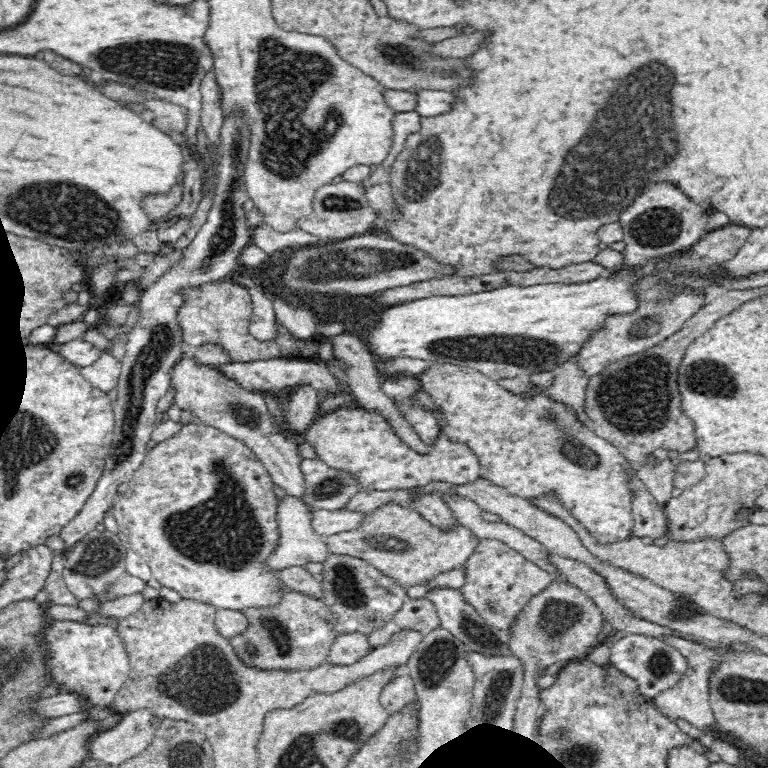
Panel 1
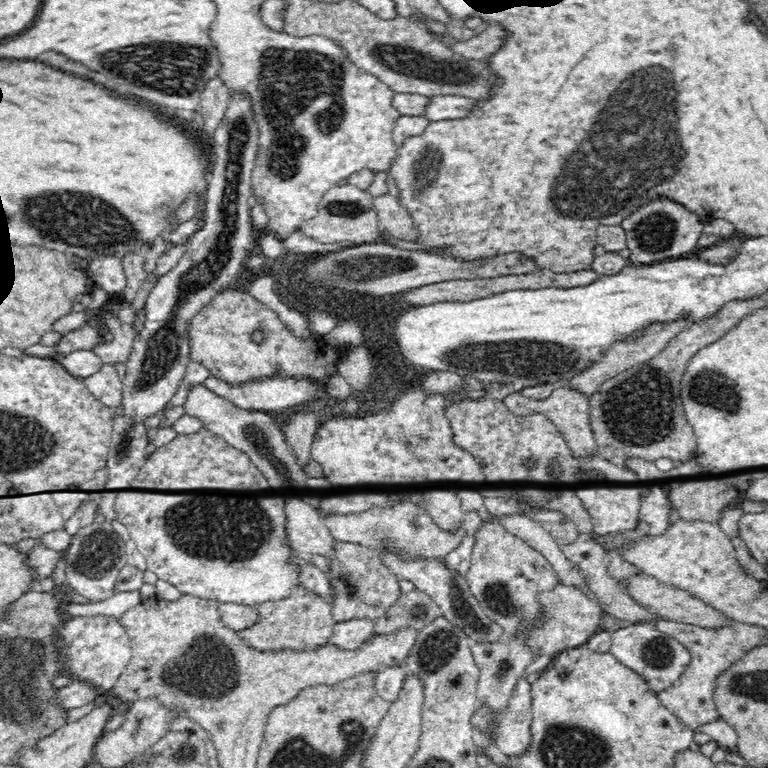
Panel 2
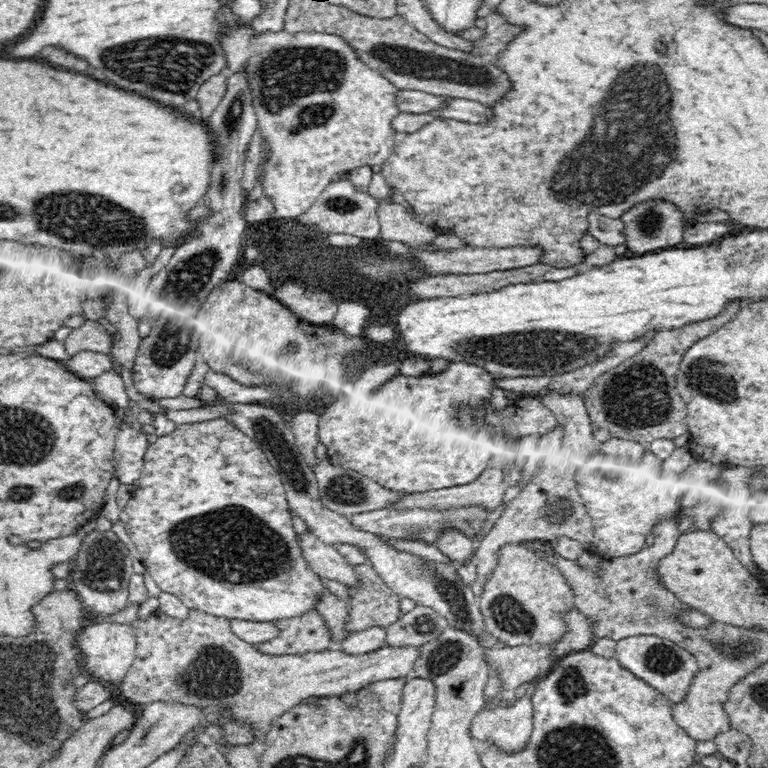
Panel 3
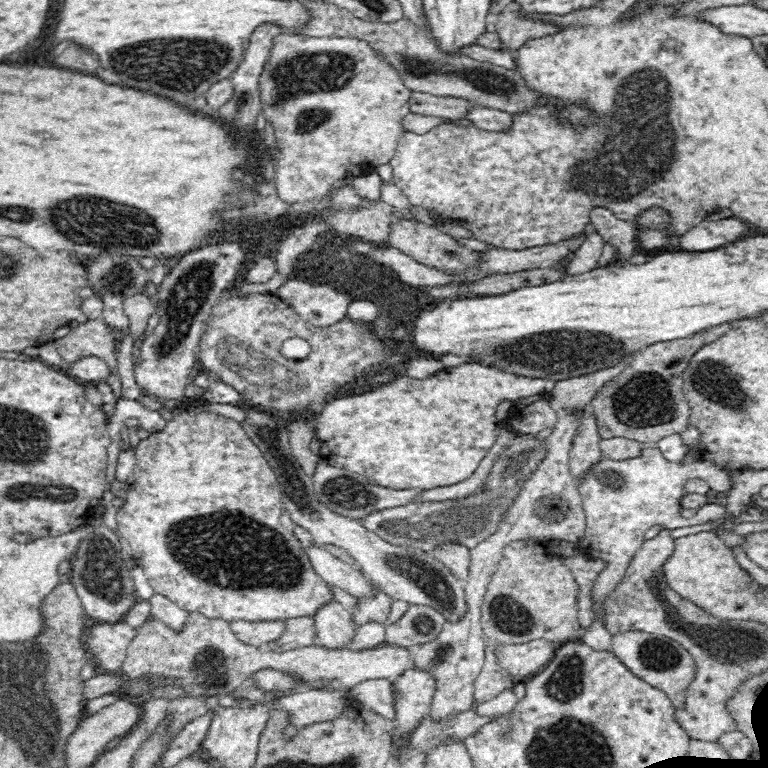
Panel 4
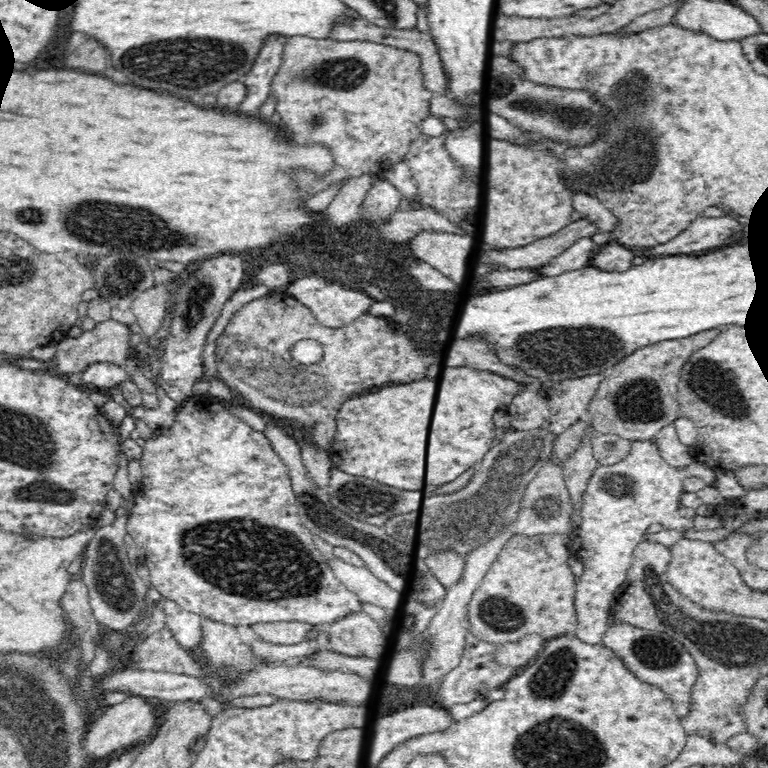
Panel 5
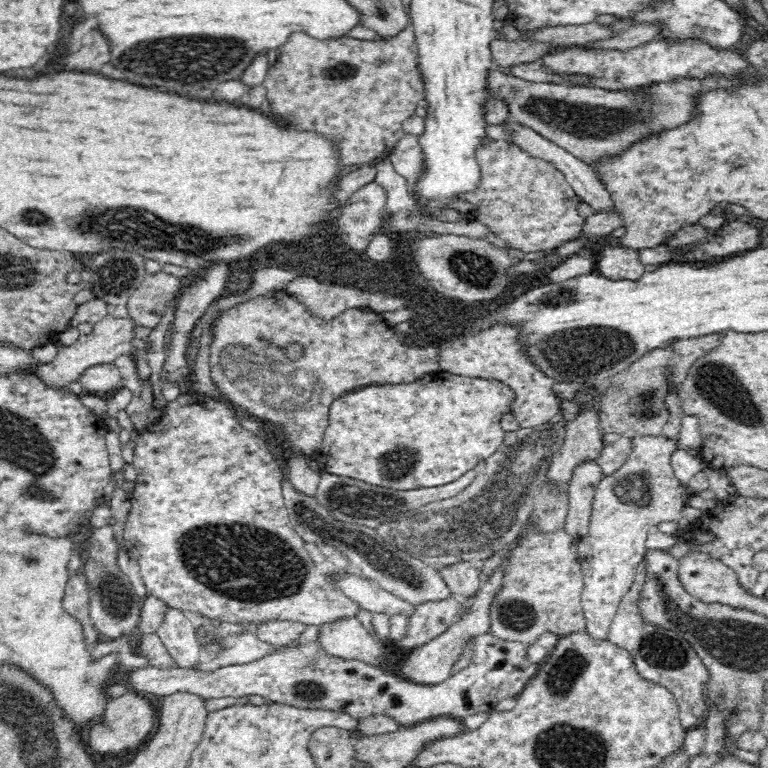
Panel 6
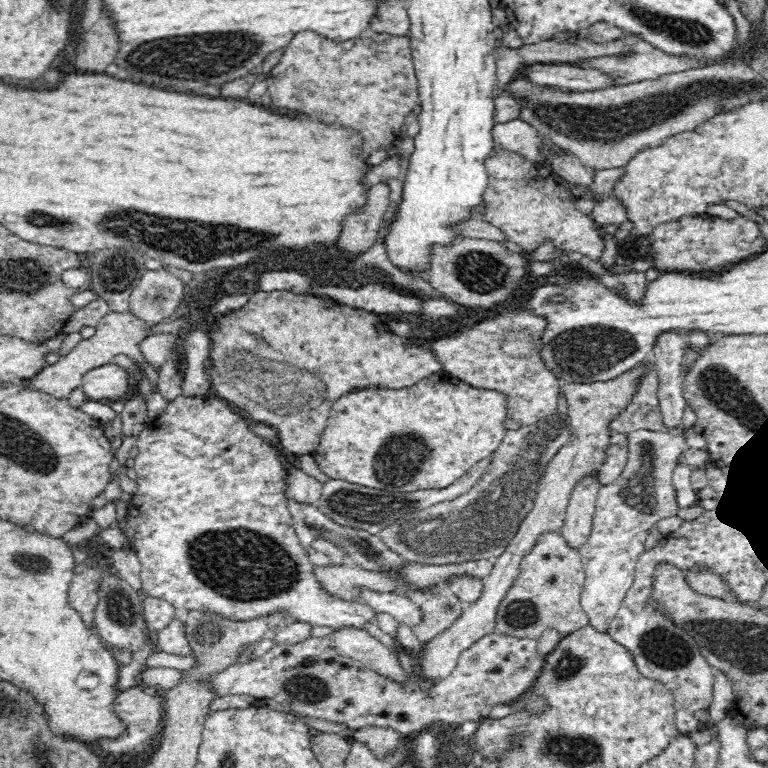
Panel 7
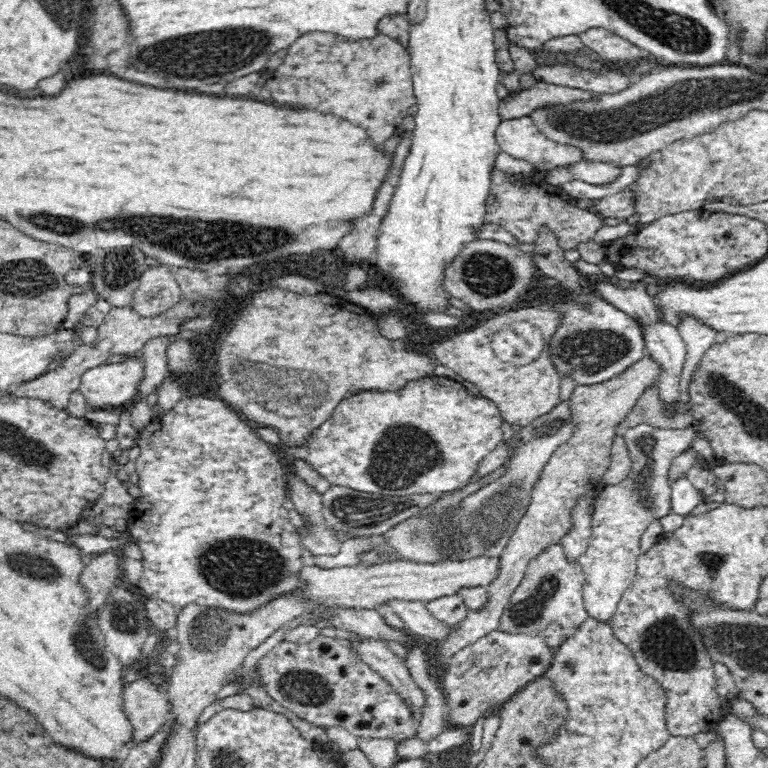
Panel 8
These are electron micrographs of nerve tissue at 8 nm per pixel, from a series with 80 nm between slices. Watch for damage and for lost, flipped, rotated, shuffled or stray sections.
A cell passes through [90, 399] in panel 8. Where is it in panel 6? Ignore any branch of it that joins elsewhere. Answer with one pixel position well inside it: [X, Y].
[105, 379]

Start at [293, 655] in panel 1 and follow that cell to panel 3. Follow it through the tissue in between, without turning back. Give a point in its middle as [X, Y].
[309, 634]

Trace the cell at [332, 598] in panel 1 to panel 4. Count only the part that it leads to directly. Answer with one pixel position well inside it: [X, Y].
[375, 607]

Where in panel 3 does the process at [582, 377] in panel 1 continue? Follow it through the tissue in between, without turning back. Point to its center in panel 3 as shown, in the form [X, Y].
[571, 411]

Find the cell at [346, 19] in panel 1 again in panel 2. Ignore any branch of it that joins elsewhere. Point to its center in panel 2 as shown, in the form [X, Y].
[401, 53]

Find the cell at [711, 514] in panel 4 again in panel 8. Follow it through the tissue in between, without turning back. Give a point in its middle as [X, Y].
[623, 512]

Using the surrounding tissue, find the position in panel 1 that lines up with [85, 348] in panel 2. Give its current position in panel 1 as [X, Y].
[85, 342]

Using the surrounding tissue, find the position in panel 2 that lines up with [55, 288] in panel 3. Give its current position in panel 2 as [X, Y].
[49, 293]

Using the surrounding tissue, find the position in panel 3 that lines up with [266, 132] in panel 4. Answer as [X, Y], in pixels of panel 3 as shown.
[261, 130]

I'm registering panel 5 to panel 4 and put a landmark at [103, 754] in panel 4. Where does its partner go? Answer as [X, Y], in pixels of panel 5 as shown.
[110, 755]

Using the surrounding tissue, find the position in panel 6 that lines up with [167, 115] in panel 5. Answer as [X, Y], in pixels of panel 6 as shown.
[160, 114]

